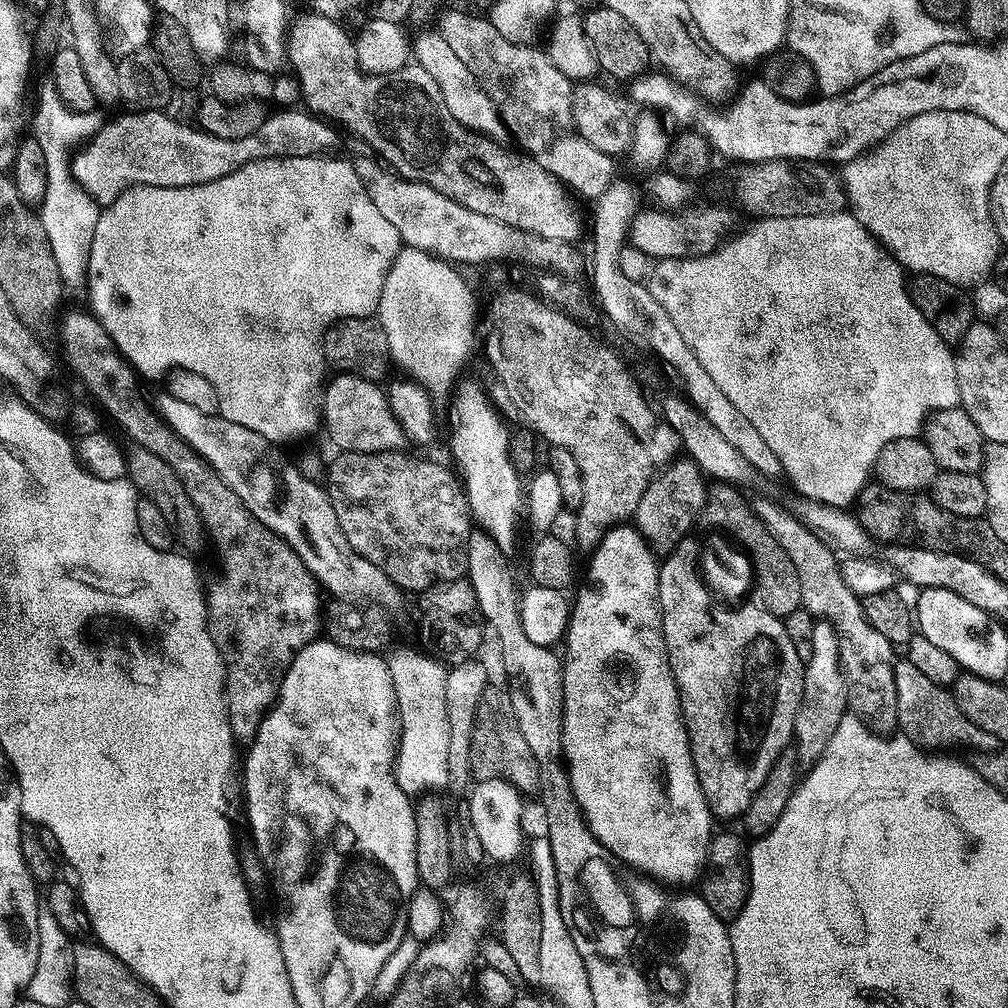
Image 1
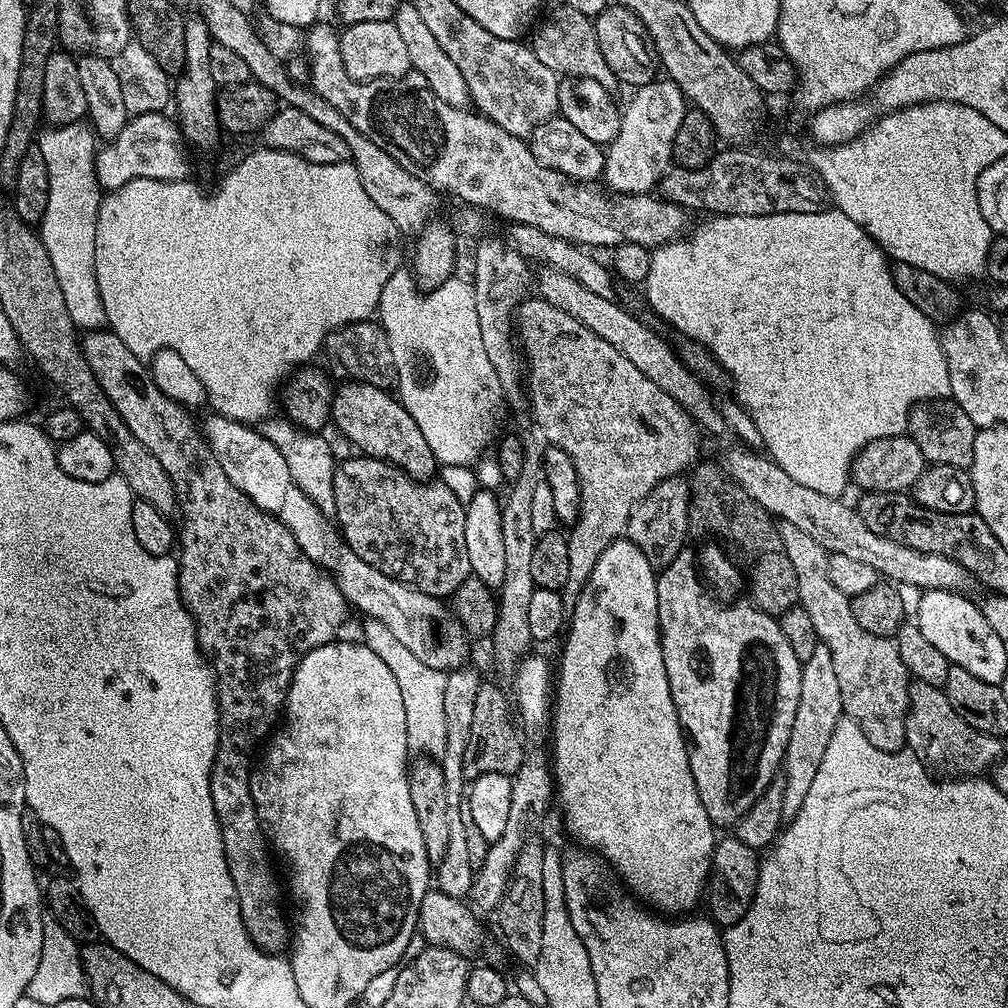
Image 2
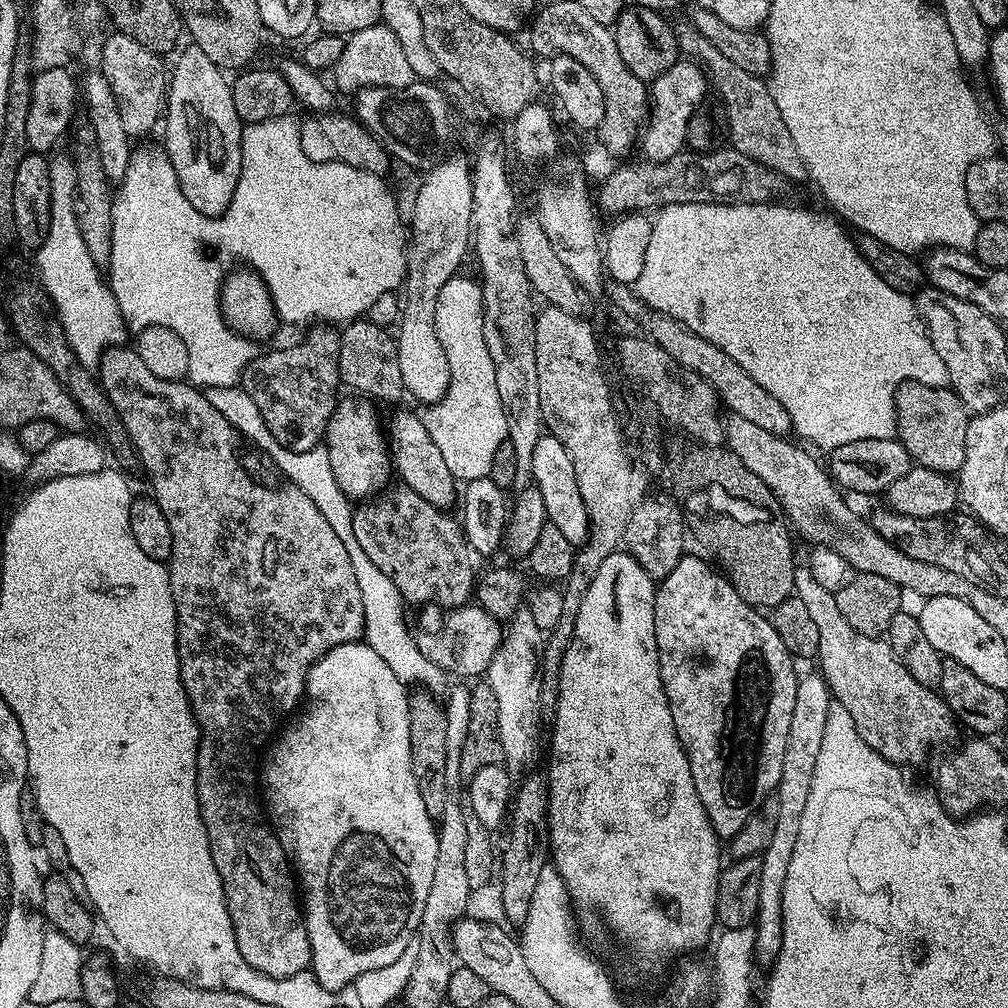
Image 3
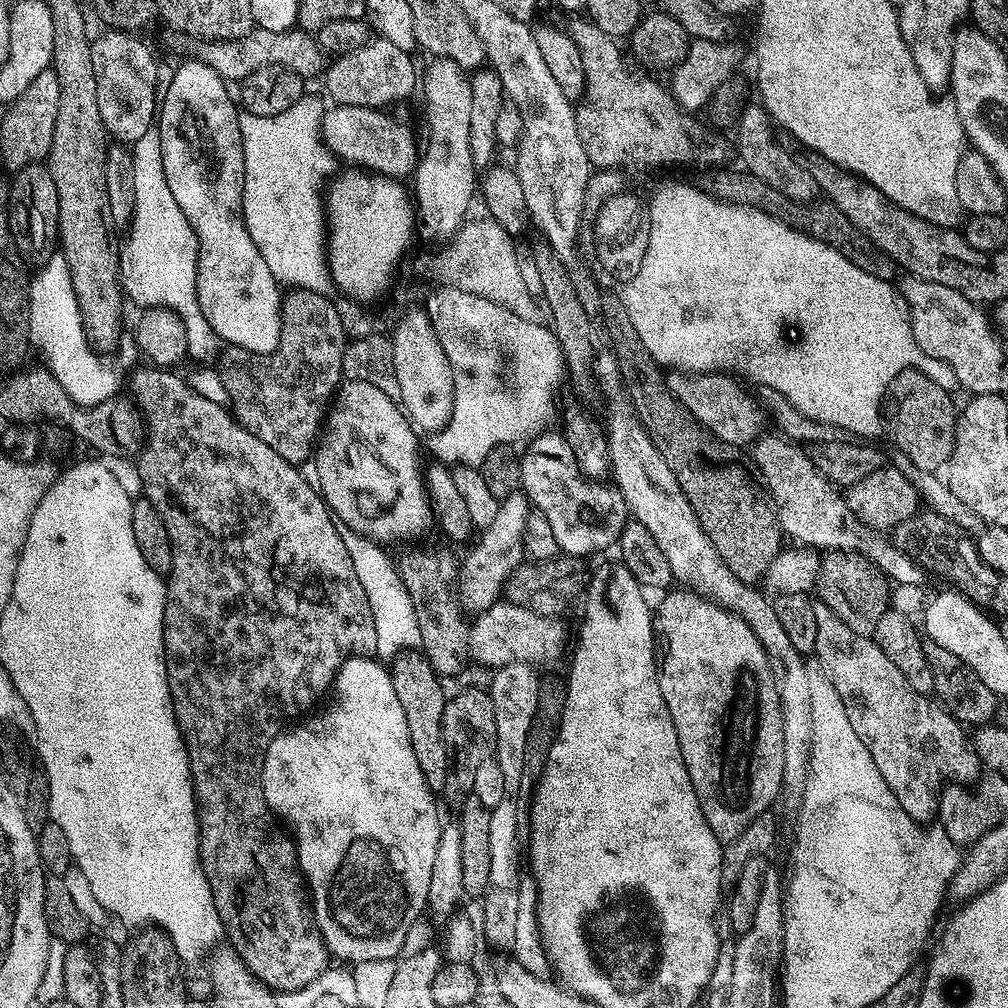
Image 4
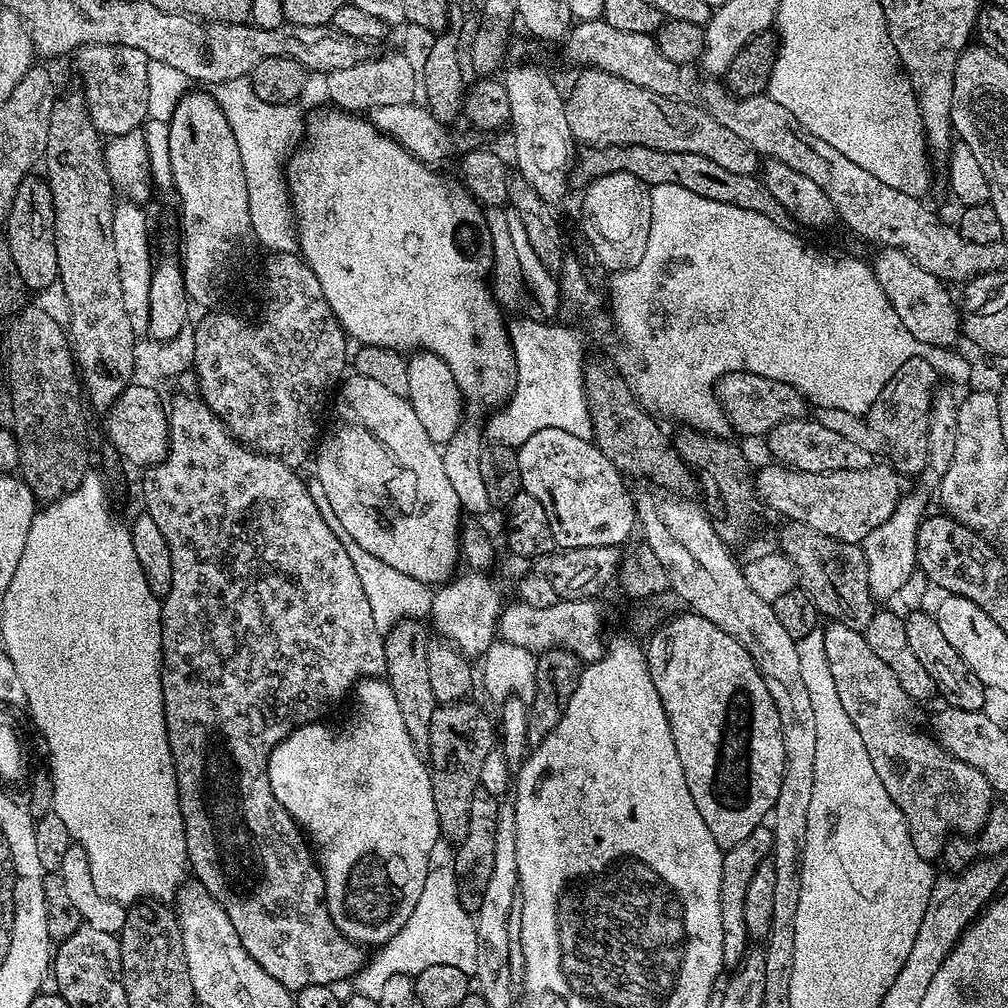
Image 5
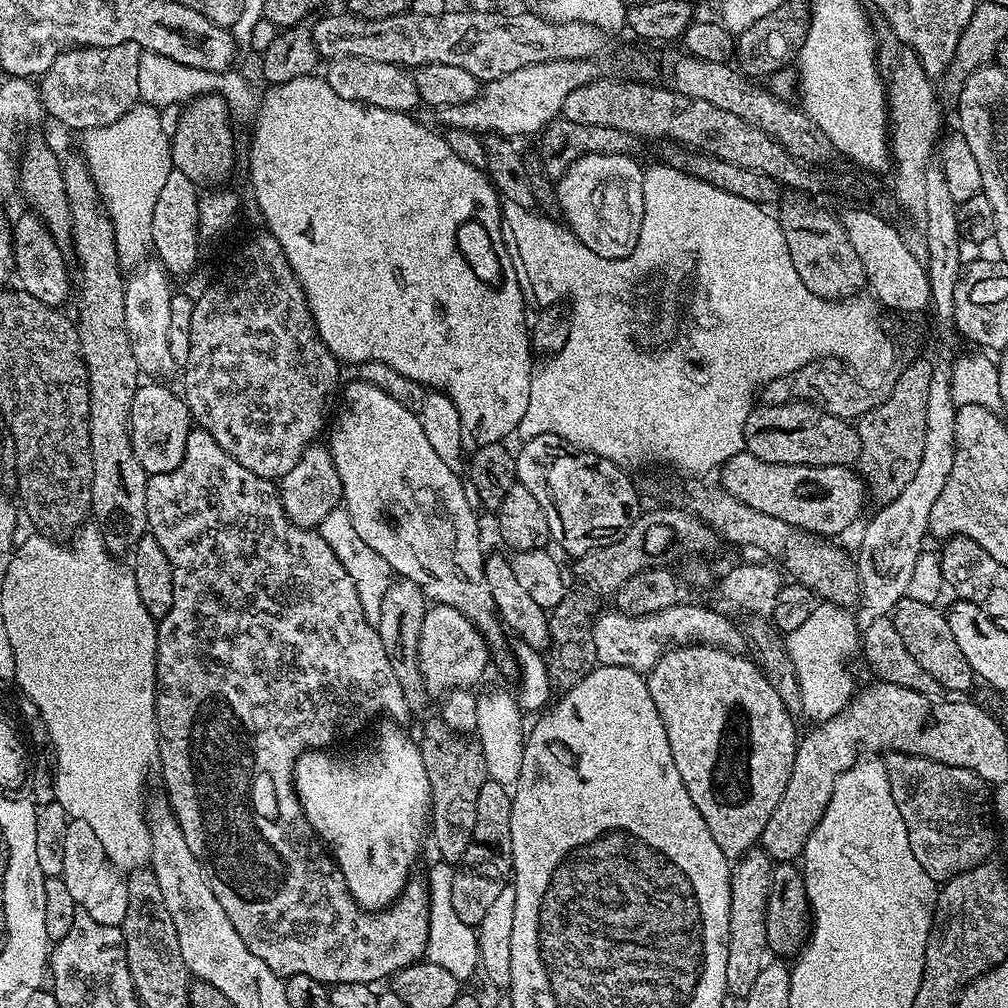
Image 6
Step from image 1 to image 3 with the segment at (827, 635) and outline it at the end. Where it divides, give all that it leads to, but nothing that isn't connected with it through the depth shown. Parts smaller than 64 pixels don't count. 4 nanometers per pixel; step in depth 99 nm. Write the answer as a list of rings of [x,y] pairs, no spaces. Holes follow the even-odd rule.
[[[819,671],[809,676],[801,675],[796,681],[794,714],[790,718],[790,734],[786,742],[786,758],[782,758],[782,774],[774,798],[778,802],[778,818],[774,826],[774,838],[760,856],[762,862],[762,886],[758,890],[758,910],[754,921],[756,948],[760,952],[775,953],[782,942],[782,886],[786,882],[786,870],[790,870],[790,858],[794,858],[794,842],[798,842],[798,829],[802,826],[802,810],[810,798],[810,782],[814,778],[814,762],[818,762],[818,750],[822,748],[822,734],[826,730],[826,718],[834,697]]]

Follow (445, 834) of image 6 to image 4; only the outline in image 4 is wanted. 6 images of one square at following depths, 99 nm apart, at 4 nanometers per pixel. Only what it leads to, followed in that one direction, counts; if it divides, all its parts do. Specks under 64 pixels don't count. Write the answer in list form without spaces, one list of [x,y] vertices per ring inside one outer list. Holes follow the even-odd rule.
[[[468,688],[456,697],[449,699],[444,706],[441,718],[441,736],[450,753],[450,763],[446,774],[442,795],[453,806],[463,804],[467,796],[472,795],[474,770],[482,762],[493,759],[496,754],[494,702],[484,688]]]

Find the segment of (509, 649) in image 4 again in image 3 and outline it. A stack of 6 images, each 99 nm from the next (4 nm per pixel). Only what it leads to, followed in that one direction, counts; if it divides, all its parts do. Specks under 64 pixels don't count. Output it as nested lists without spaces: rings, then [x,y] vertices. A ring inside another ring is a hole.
[[[465,606],[451,609],[445,615],[442,627],[433,632],[436,632],[433,636],[419,637],[418,643],[422,654],[434,662],[441,673],[483,677],[500,646],[502,624],[479,606]]]

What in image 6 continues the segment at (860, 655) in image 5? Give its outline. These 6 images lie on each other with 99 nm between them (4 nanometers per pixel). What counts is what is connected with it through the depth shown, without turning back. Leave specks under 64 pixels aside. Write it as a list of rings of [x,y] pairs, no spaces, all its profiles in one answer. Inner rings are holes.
[[[889,752],[883,757],[886,778],[890,782],[890,794],[898,806],[902,820],[909,831],[910,847],[919,865],[926,870],[937,885],[985,863],[996,848],[997,821],[994,819],[994,796],[989,785],[978,774],[958,766],[946,766],[930,758],[911,756],[901,752]]]

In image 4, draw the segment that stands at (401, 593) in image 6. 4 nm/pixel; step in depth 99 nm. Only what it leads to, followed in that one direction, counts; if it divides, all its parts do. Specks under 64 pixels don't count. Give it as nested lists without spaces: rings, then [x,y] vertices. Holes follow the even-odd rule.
[[[401,649],[393,657],[389,672],[394,682],[394,694],[397,695],[403,714],[406,715],[407,733],[410,734],[410,744],[419,769],[422,770],[428,787],[436,792],[443,789],[450,763],[450,753],[441,736],[441,718],[444,713],[446,695],[444,696],[441,679],[431,668],[425,655],[419,649],[410,649]]]

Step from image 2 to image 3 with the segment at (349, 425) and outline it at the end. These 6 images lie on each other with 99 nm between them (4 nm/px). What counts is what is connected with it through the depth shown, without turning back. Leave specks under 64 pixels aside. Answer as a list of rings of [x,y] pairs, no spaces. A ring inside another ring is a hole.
[[[396,412],[386,424],[386,447],[390,453],[390,464],[395,475],[400,475],[399,483],[409,492],[418,494],[430,506],[451,509],[451,504],[458,500],[458,481],[452,476],[450,469],[442,458],[441,451],[427,433],[421,417],[415,412]]]

